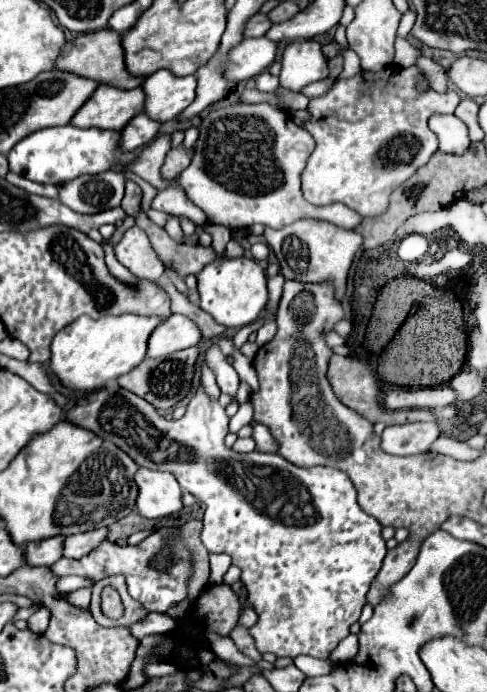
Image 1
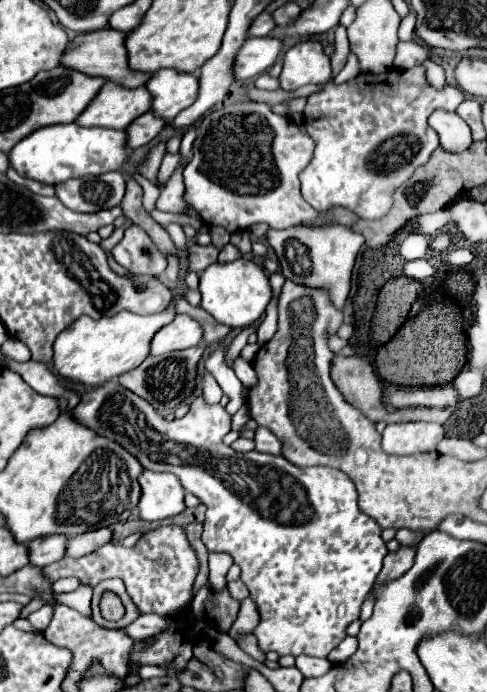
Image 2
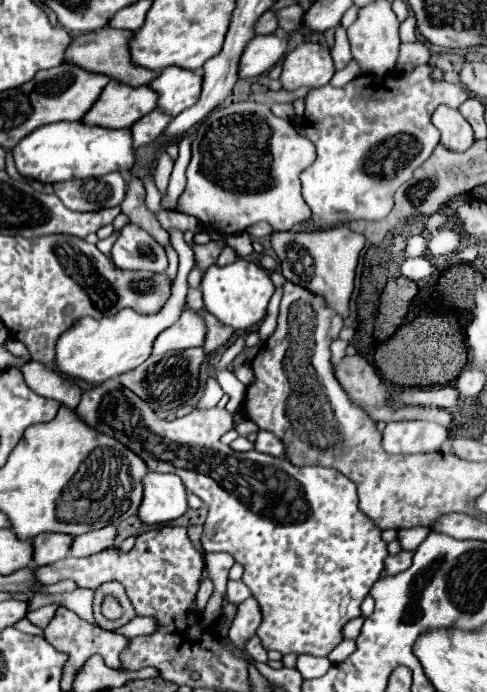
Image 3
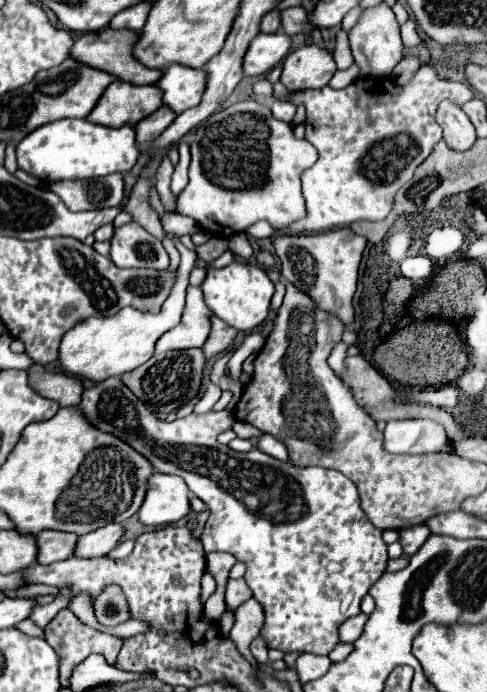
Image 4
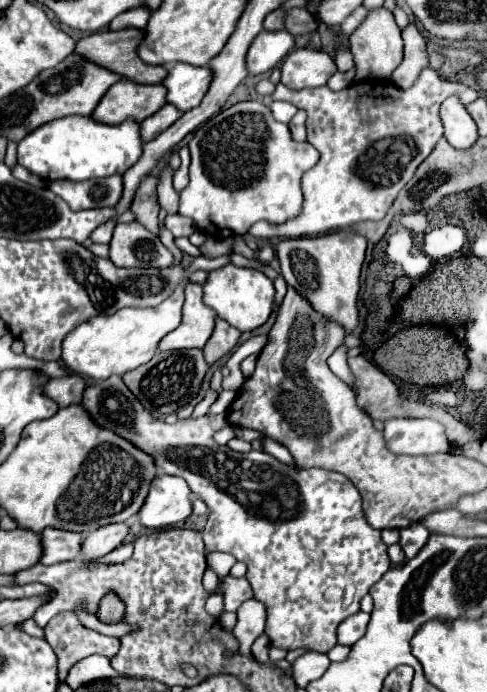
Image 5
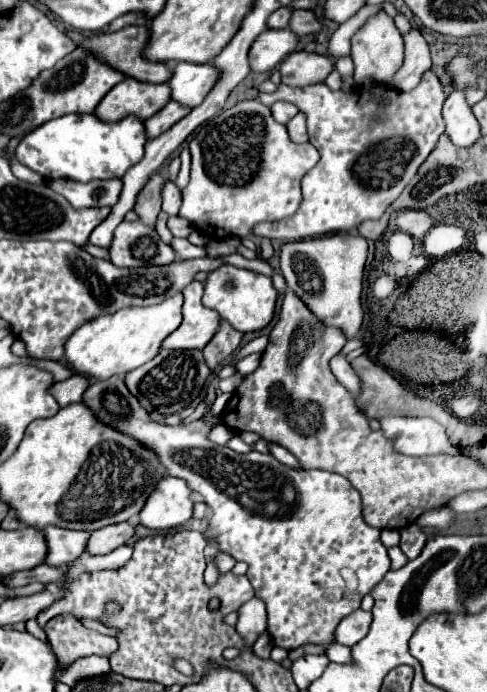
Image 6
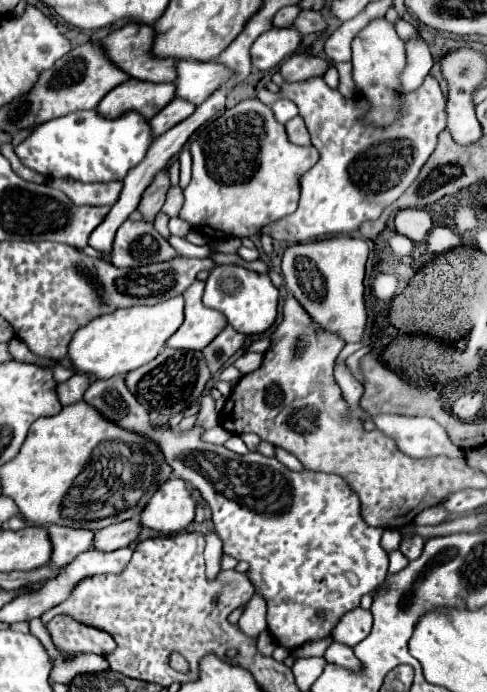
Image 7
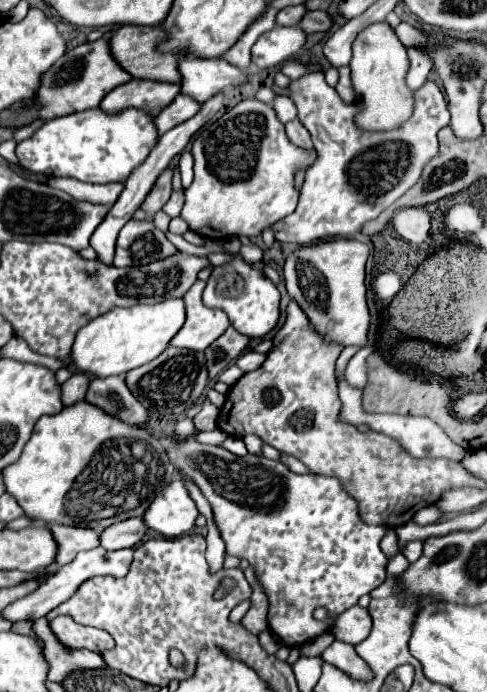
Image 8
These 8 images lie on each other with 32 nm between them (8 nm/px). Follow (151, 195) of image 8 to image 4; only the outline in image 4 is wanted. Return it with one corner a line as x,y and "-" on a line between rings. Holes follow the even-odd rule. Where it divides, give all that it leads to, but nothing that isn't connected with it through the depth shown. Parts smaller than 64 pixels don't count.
146,178
136,180
136,184
130,190
128,200
124,202
124,210
132,216
134,222
138,222
142,228
146,228
146,232
156,236
158,240
164,240
166,232
162,230
158,214
148,204
148,186
150,186
150,180
146,180

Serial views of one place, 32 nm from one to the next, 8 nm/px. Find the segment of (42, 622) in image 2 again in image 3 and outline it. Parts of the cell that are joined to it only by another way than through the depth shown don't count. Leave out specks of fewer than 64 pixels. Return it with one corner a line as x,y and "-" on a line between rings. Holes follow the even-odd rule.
50,604
49,606
43,606
35,611
31,611
28,613
28,620
34,624
34,626
38,626
38,628
44,629
56,613
56,610
61,606
61,604

